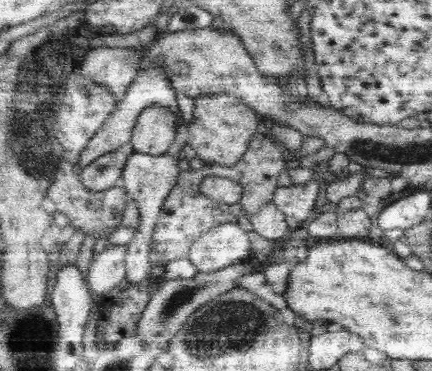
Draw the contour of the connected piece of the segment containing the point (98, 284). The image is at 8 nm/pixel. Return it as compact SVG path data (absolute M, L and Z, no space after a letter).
M113 245L94 257L89 265L88 285L93 294L104 297L115 289L126 275L126 245Z

